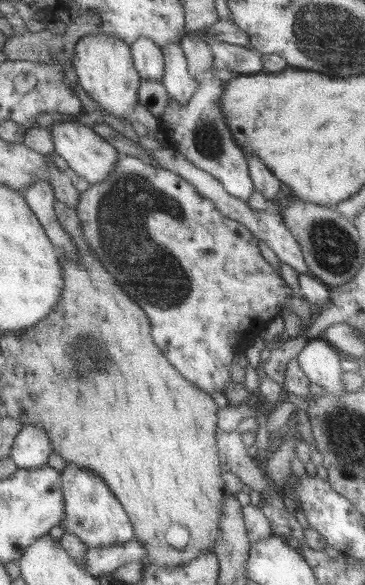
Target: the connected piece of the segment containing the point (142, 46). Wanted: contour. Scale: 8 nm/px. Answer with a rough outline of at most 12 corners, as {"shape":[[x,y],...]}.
{"shape":[[147,36],[133,44],[144,79],[162,81],[162,49]]}

